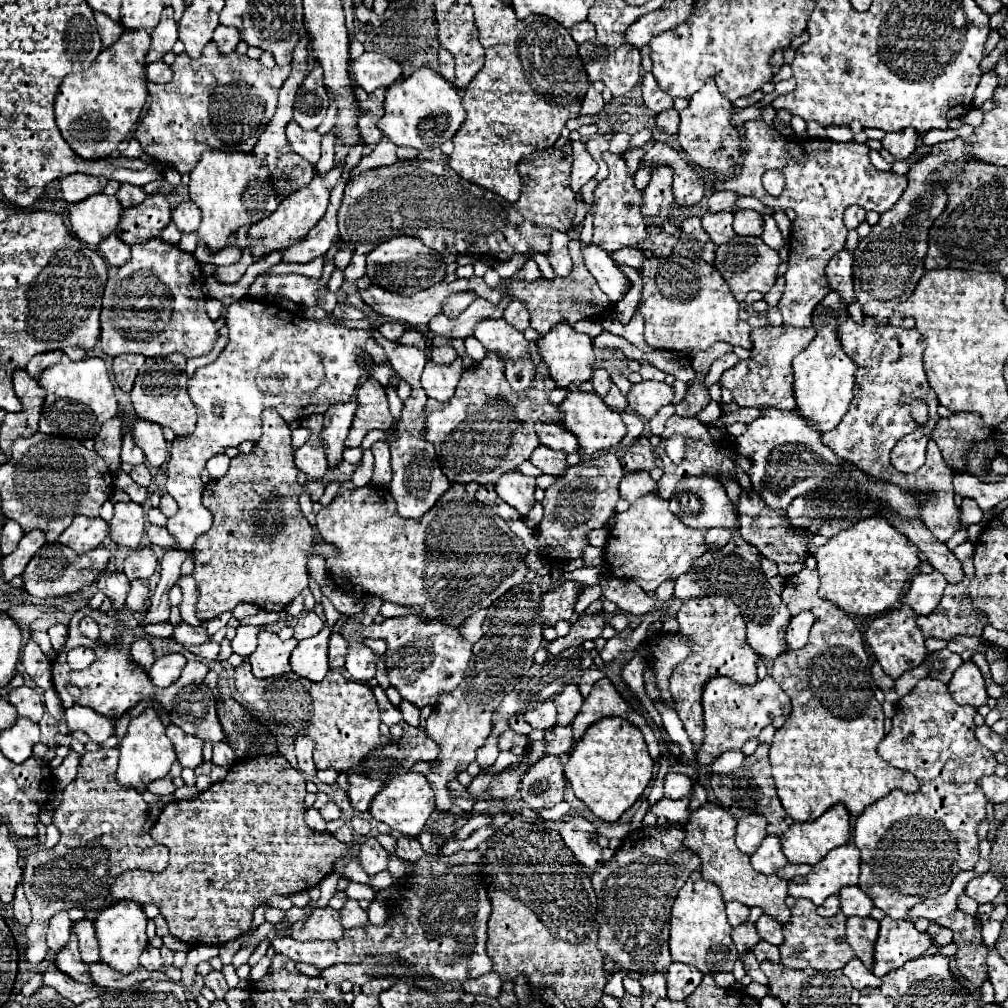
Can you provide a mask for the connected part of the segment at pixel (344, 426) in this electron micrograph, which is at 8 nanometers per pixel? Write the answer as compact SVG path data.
M345 403L345 405L333 405L333 409L329 409L329 413L325 413L323 417L321 439L329 467L337 467L343 461L343 449L345 449L343 441L349 433L353 413L355 403Z

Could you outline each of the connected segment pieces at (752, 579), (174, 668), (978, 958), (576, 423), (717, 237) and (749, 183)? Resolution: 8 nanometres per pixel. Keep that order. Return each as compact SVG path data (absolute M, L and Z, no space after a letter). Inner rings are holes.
M733 533L731 541L713 553L705 553L701 561L697 561L693 573L681 575L675 581L675 597L677 599L693 599L693 597L707 597L707 595L725 595L733 597L735 605L741 609L741 615L747 625L747 643L755 649L757 655L765 659L775 659L783 651L787 651L785 629L791 623L791 613L787 611L781 597L771 589L767 577L761 571L759 553L753 545L743 541L743 537Z
M179 653L163 655L153 663L153 667L149 671L149 679L157 687L169 687L171 683L175 683L179 679L185 663L187 663L187 659Z
M953 911L949 917L937 919L937 925L953 929L953 943L957 945L957 969L979 989L987 981L987 949L981 943L981 921L975 915Z
M571 391L567 395L567 399L559 405L561 413L563 413L563 427L573 433L577 437L579 443L579 453L587 453L593 455L595 451L605 451L611 447L617 447L621 443L621 439L627 433L627 427L621 421L621 415L611 411L601 397L597 397L595 393L583 393L583 391Z
M705 213L703 219L701 219L701 225L703 229L707 231L709 239L715 243L715 245L723 245L725 241L729 241L729 237L733 237L733 213Z
M761 117L747 121L743 125L743 141L741 141L741 153L745 155L743 167L737 175L729 179L715 179L713 191L733 191L735 195L749 195L757 197L764 205L775 209L793 209L797 213L793 225L791 225L791 237L789 237L789 269L785 273L785 291L779 301L779 311L783 315L783 325L787 327L811 327L811 313L817 303L825 299L829 293L829 287L825 285L825 265L833 255L837 255L847 237L847 227L843 223L843 213L850 205L859 205L867 212L875 211L883 215L889 211L901 197L901 193L907 187L907 175L897 175L897 173L883 173L877 171L869 159L869 147L861 145L857 141L851 143L835 143L829 139L797 139L795 143L787 143L785 137L775 131L771 125L767 125ZM767 169L779 169L785 175L785 189L779 197L768 194L761 185L761 175Z

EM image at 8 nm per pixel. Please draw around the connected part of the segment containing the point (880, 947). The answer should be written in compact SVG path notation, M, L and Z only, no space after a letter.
M883 917L879 921L871 971L877 973L877 977L883 977L893 969L903 967L907 961L921 957L929 947L931 941L927 933L919 933L913 923Z

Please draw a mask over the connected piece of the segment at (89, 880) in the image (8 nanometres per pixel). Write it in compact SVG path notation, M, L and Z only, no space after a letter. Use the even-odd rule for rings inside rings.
M119 749L87 751L81 757L79 775L63 791L63 803L53 813L53 825L61 831L61 839L53 849L37 849L25 861L23 889L31 905L33 921L27 927L25 959L33 965L47 957L45 945L49 917L59 911L79 907L97 913L111 881L127 869L143 869L161 873L167 867L169 851L151 841L149 833L141 833L147 819L147 803L133 789L125 789L113 781Z

